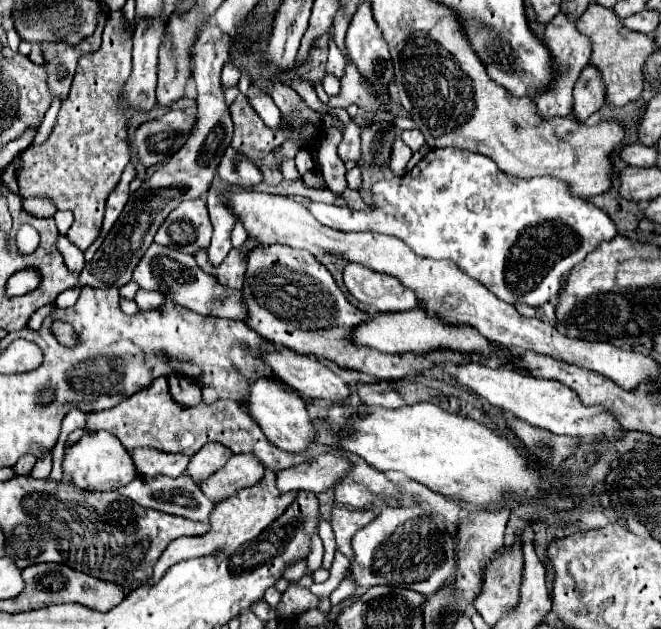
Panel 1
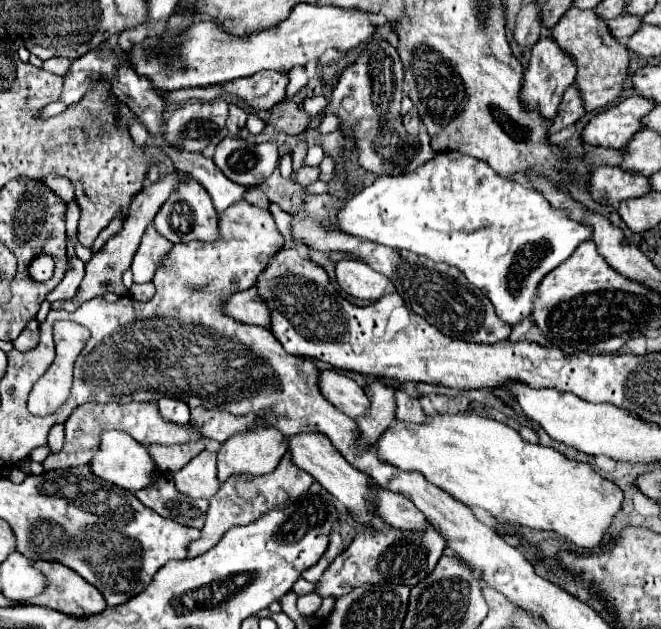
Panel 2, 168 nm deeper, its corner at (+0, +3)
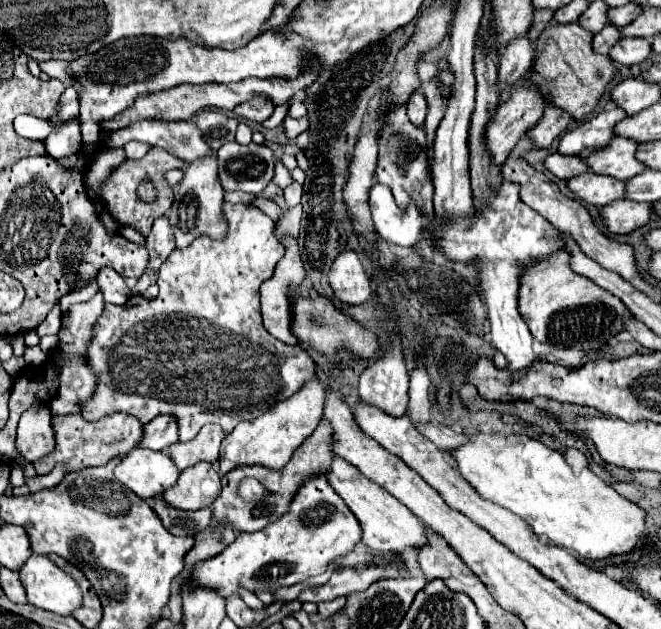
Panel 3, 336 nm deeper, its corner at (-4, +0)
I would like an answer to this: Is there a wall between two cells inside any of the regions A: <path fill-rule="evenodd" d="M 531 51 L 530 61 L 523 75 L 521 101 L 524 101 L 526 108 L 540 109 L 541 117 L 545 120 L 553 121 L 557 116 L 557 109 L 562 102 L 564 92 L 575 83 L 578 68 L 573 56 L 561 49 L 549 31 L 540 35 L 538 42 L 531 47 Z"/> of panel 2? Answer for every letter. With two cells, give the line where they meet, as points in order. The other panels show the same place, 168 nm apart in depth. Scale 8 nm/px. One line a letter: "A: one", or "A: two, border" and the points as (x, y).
A: one

